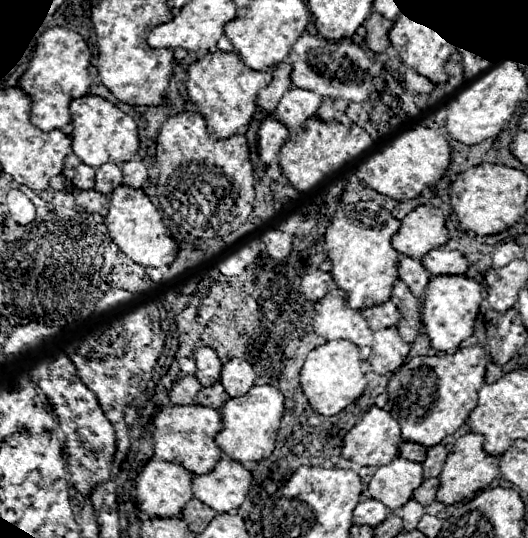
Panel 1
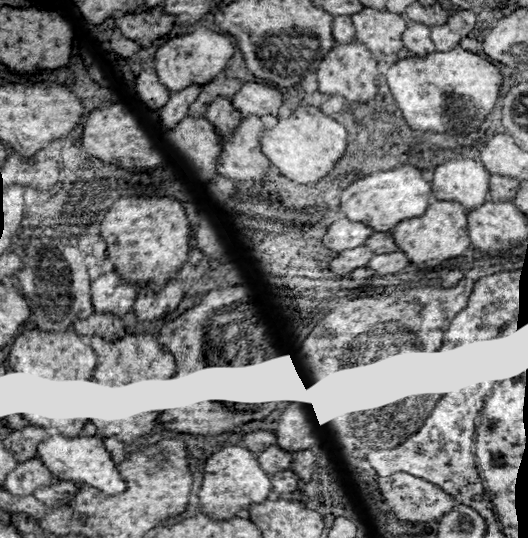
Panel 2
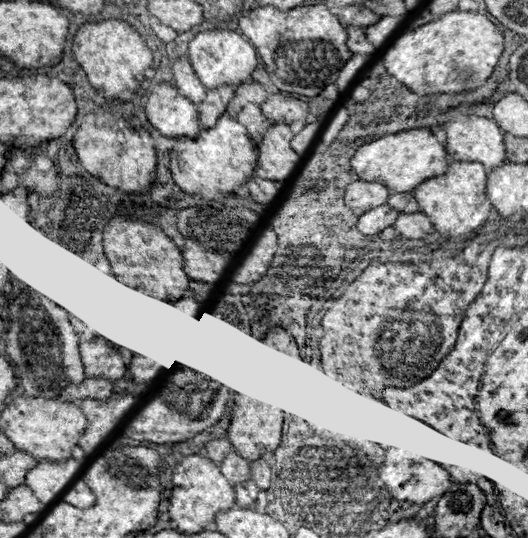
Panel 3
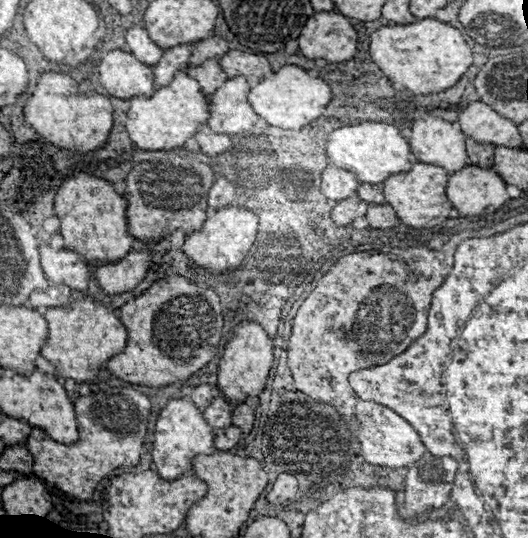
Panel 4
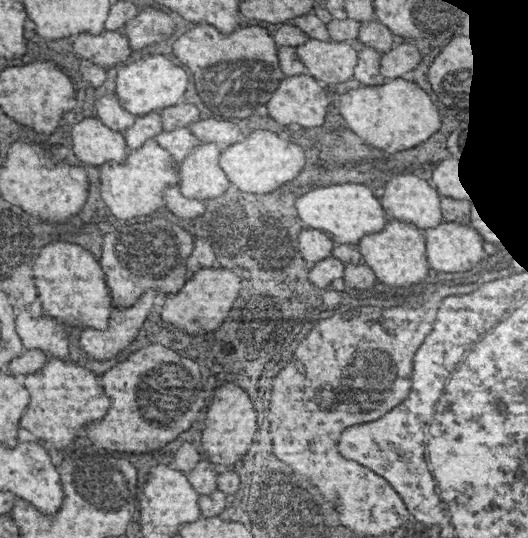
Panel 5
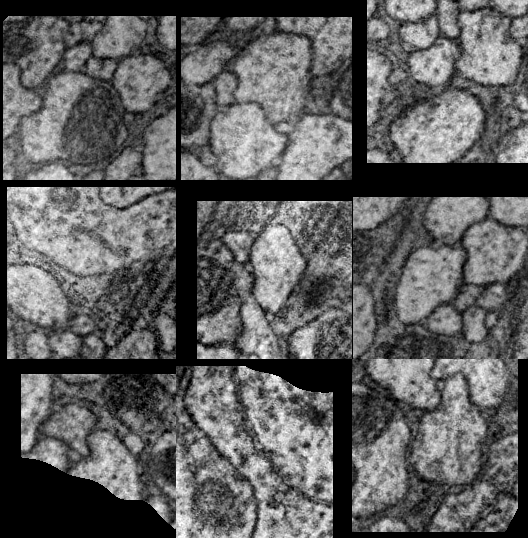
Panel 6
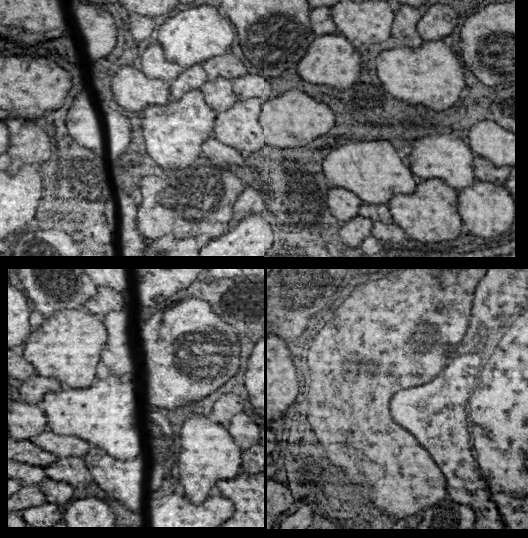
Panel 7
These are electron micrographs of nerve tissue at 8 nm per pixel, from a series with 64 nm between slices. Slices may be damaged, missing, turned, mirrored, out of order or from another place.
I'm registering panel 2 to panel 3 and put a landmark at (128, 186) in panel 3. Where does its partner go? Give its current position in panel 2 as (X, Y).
(139, 157)

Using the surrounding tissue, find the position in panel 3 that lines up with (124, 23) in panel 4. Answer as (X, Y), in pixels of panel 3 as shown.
(169, 49)

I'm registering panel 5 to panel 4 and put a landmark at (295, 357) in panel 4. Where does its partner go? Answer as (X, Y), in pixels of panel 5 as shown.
(278, 423)

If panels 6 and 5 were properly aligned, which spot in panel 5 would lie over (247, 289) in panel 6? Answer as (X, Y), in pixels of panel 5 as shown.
(169, 280)

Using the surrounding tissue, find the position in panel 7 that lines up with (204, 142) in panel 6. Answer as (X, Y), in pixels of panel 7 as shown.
(47, 318)

